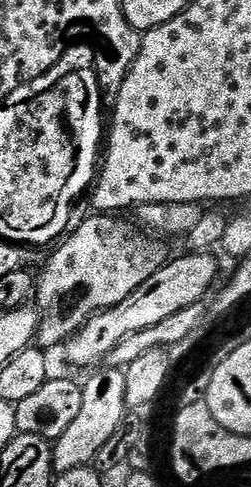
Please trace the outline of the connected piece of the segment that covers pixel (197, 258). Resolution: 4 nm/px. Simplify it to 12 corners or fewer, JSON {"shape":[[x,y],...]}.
{"shape":[[211,253],[168,260],[129,299],[63,342],[90,370],[133,331],[200,304],[219,273]]}

